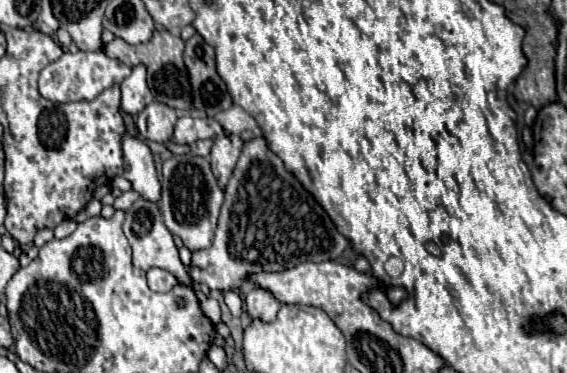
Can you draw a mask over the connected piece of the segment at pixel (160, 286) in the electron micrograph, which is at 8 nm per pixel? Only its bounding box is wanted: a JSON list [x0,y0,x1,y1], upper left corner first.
[148,268,178,292]

